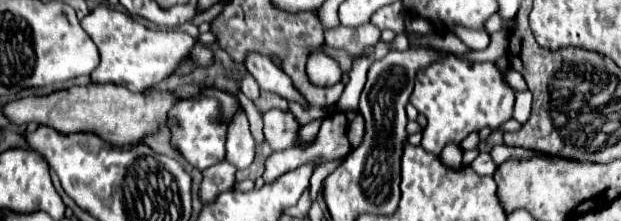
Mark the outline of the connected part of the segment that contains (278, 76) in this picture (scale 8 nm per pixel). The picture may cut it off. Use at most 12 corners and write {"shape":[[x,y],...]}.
{"shape":[[248,54],[244,66],[260,90],[306,106],[292,80],[266,56]]}

